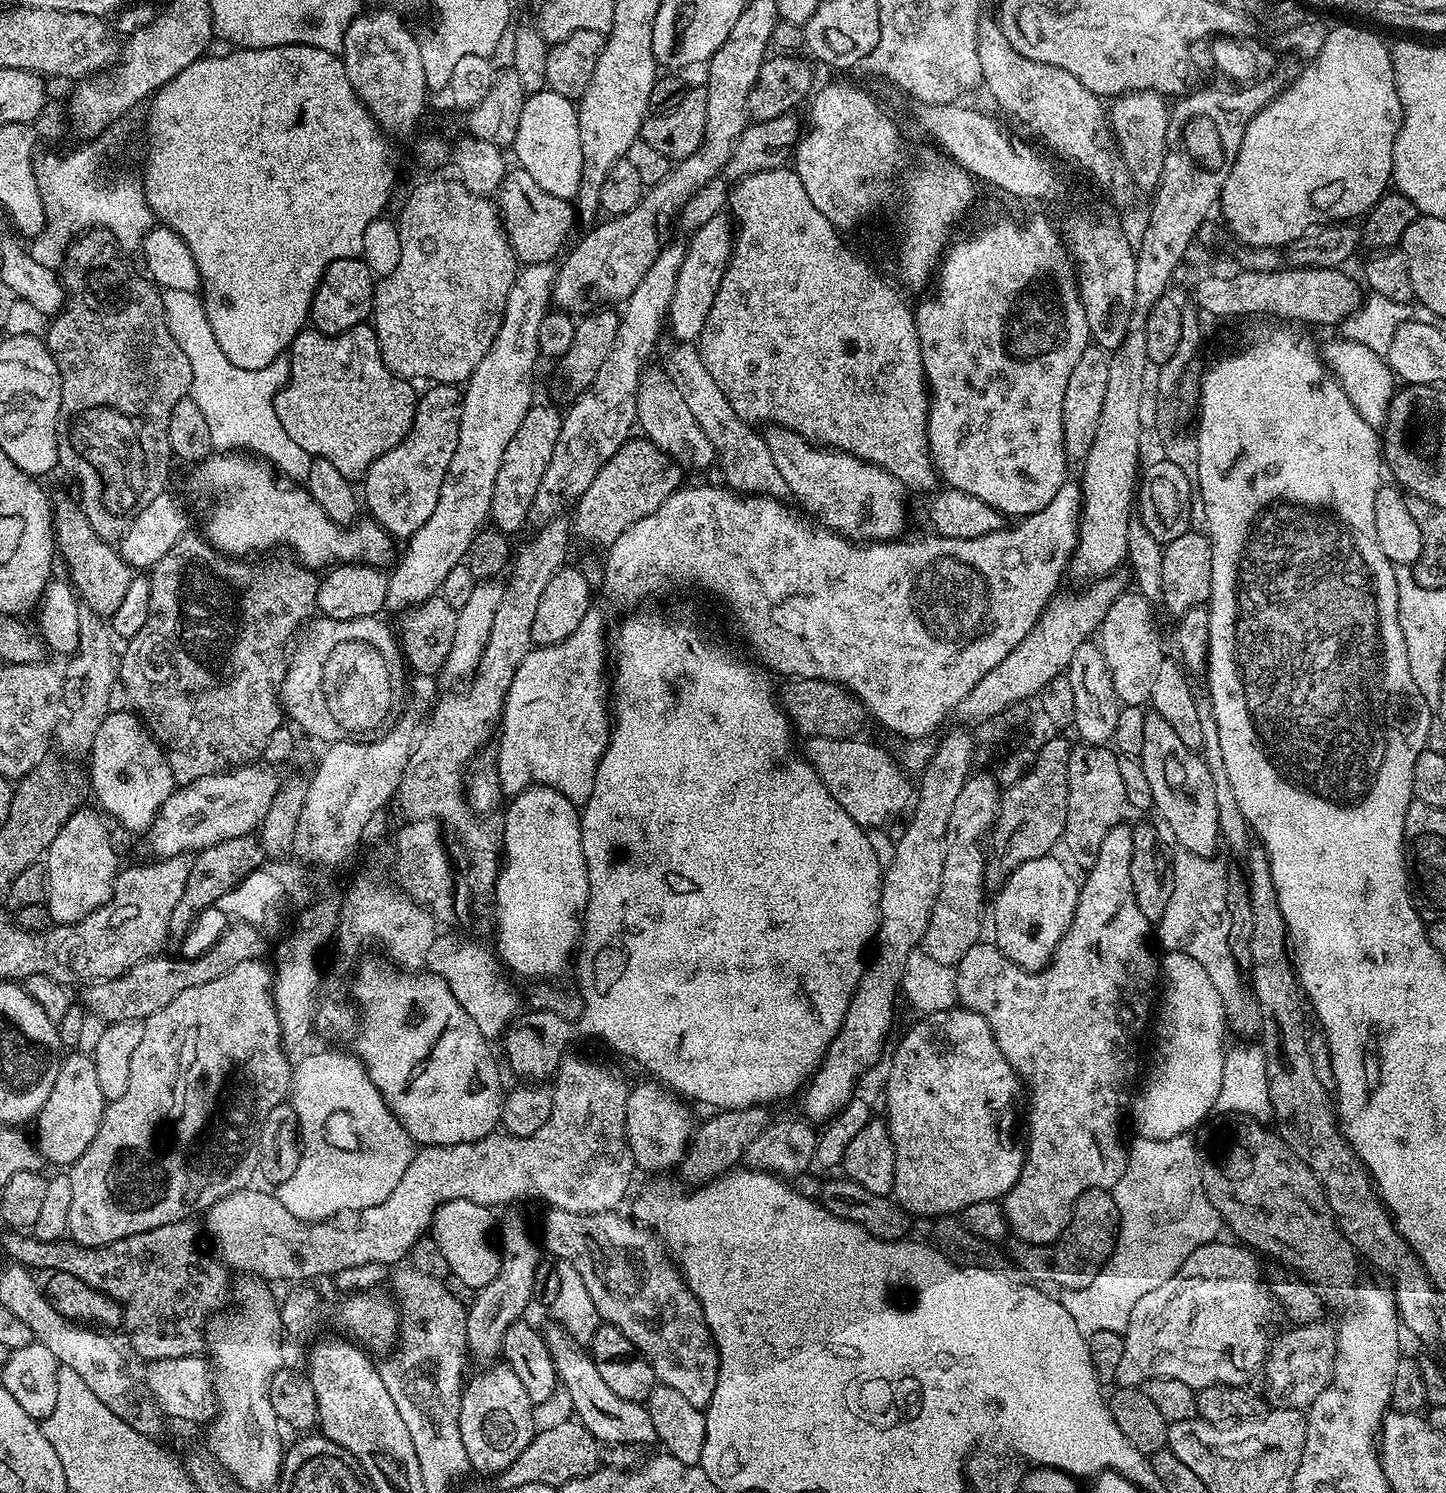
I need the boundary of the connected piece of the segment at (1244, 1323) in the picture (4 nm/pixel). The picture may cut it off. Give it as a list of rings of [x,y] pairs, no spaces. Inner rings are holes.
[[[1236,1242],[1220,1243],[1198,1246],[1198,1250],[1178,1266],[1176,1273],[1162,1282],[1162,1286],[1138,1298],[1122,1333],[1124,1349],[1115,1379],[1119,1387],[1134,1388],[1147,1384],[1149,1380],[1174,1378],[1186,1382],[1186,1386],[1193,1390],[1216,1385],[1242,1388],[1251,1385],[1251,1380],[1261,1375],[1270,1347],[1264,1327],[1272,1320],[1274,1300],[1269,1288],[1267,1290],[1260,1281],[1257,1253]]]

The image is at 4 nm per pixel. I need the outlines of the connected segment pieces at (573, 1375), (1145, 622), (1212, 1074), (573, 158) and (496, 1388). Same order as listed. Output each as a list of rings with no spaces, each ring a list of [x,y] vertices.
[[[559,1323],[552,1324],[543,1329],[544,1340],[552,1355],[556,1367],[556,1377],[562,1388],[569,1392],[573,1402],[575,1419],[579,1420],[594,1439],[601,1445],[608,1444],[653,1444],[657,1443],[654,1422],[650,1422],[650,1414],[644,1404],[628,1402],[620,1398],[606,1386],[606,1382],[598,1374],[598,1366],[594,1366],[589,1349],[582,1346]]]
[[[1134,590],[1122,592],[1111,604],[1098,629],[1098,645],[1105,656],[1116,695],[1123,705],[1142,706],[1151,699],[1155,675],[1164,659],[1163,639],[1158,634],[1152,608],[1151,601],[1141,593]]]
[[[1167,951],[1162,956],[1162,988],[1163,984],[1164,1001],[1158,1004],[1160,1025],[1156,1028],[1152,1073],[1130,1104],[1130,1120],[1132,1116],[1135,1135],[1142,1140],[1165,1140],[1191,1133],[1191,1128],[1216,1108],[1222,1090],[1226,1013],[1218,986],[1214,986],[1197,959]]]
[[[551,90],[533,92],[524,101],[512,145],[517,165],[524,168],[542,190],[567,201],[575,199],[581,184],[582,148],[577,114],[577,107],[562,102],[558,93]]]
[[[492,1362],[485,1372],[465,1383],[460,1393],[458,1426],[462,1430],[462,1446],[466,1446],[466,1458],[473,1469],[499,1474],[530,1446],[536,1436],[533,1402],[522,1387],[518,1374],[506,1362]]]

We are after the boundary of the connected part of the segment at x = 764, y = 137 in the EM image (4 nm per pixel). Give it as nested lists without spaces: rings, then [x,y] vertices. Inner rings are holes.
[[[796,114],[749,123],[738,138],[738,142],[732,151],[732,157],[726,162],[722,173],[723,178],[717,178],[706,186],[702,186],[695,194],[689,196],[679,209],[678,220],[680,216],[680,224],[685,228],[685,233],[696,232],[706,222],[710,222],[710,218],[719,216],[725,211],[730,200],[729,182],[741,180],[744,176],[749,176],[762,170],[785,167],[789,163],[790,153],[800,143],[801,135],[802,120],[801,117],[799,120]],[[725,178],[728,179],[727,182],[724,181]]]

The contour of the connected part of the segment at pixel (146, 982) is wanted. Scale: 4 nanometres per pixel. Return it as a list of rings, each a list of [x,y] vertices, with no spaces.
[[[243,922],[229,923],[228,928],[220,938],[212,946],[208,952],[196,957],[193,960],[185,960],[164,956],[165,954],[157,954],[149,959],[144,960],[141,964],[135,964],[129,972],[123,972],[118,978],[113,980],[101,980],[92,982],[87,985],[88,993],[85,994],[84,1000],[89,1004],[88,1008],[93,1013],[101,1016],[103,1020],[111,1022],[113,1020],[147,1020],[153,1016],[158,1010],[162,1010],[162,1006],[166,1006],[170,1002],[174,1002],[174,998],[178,998],[178,994],[182,994],[182,990],[190,990],[190,986],[201,984],[202,982],[210,982],[214,978],[222,978],[222,974],[226,974],[230,970],[234,970],[234,966],[238,966],[238,962],[246,962],[247,960],[255,960],[263,957],[265,933],[259,927]]]

